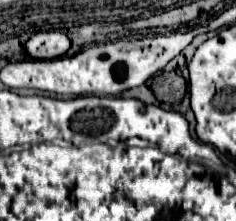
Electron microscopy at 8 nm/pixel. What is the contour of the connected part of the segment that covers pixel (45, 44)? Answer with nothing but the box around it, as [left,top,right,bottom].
[26,32,72,60]

